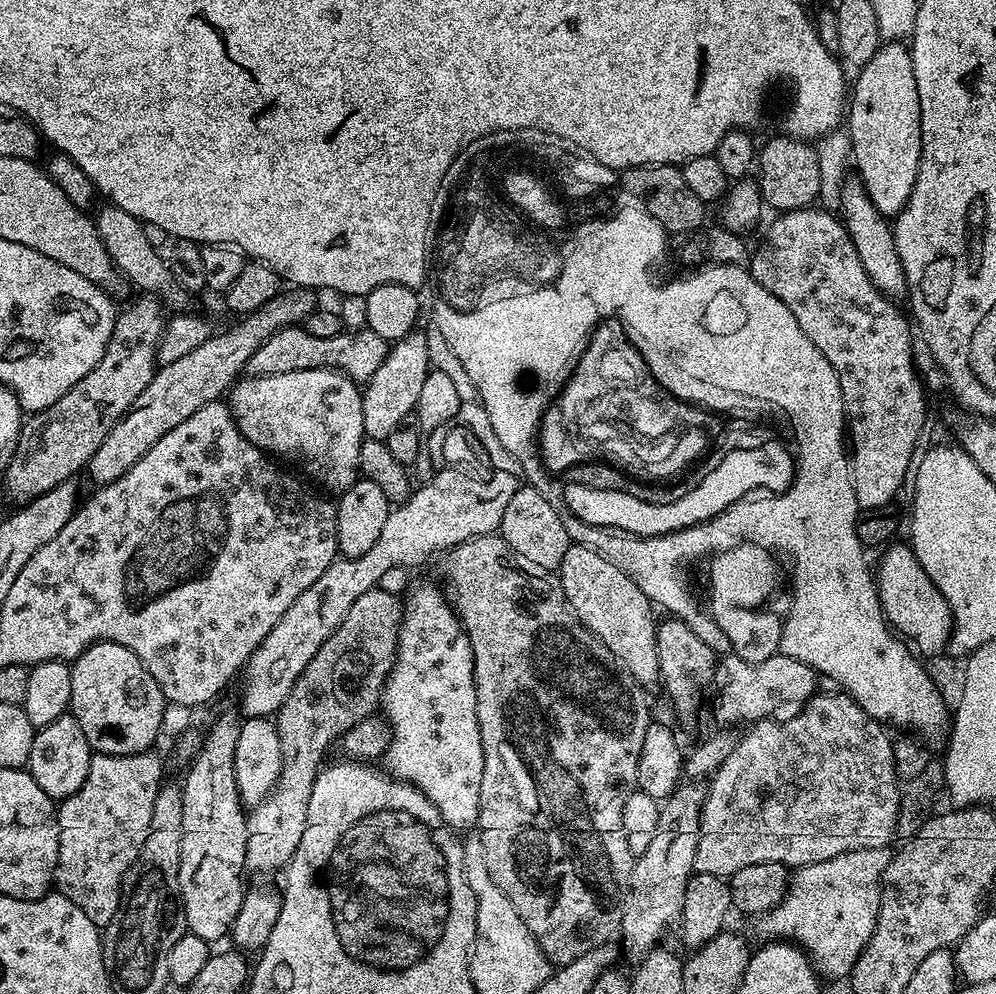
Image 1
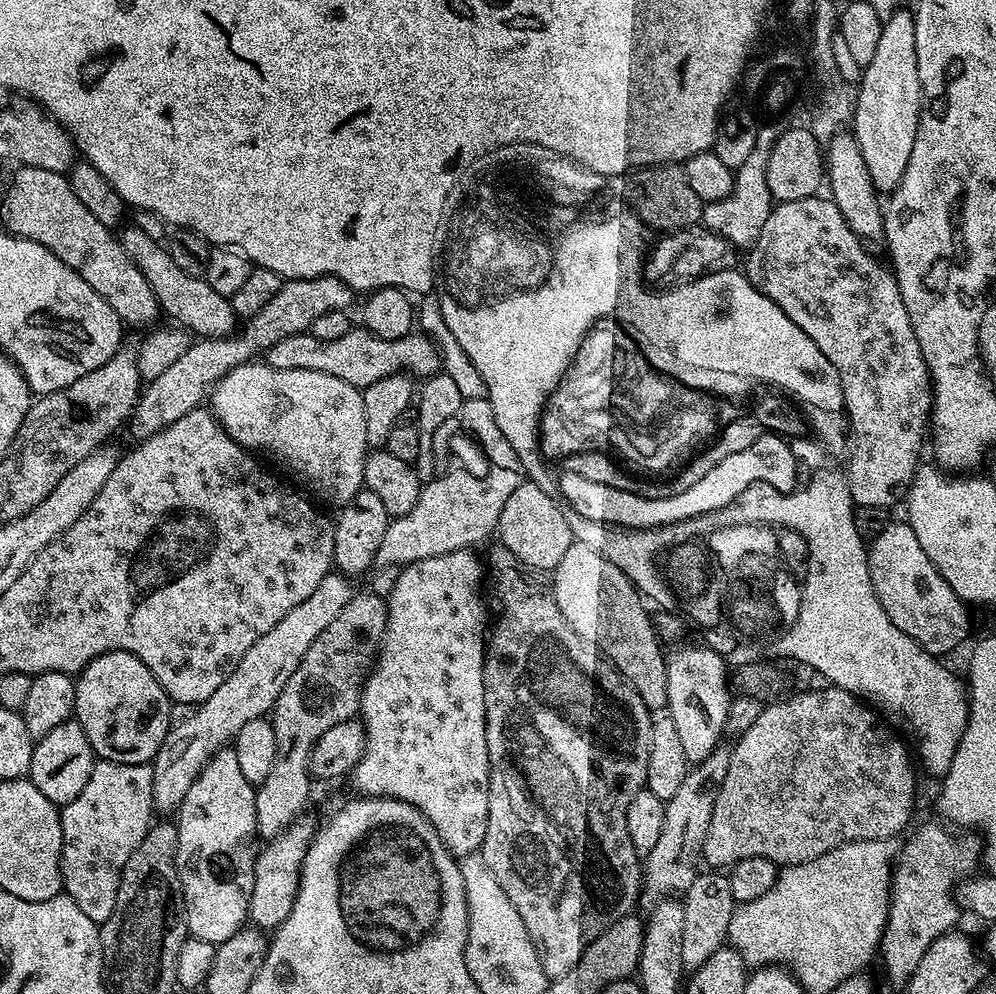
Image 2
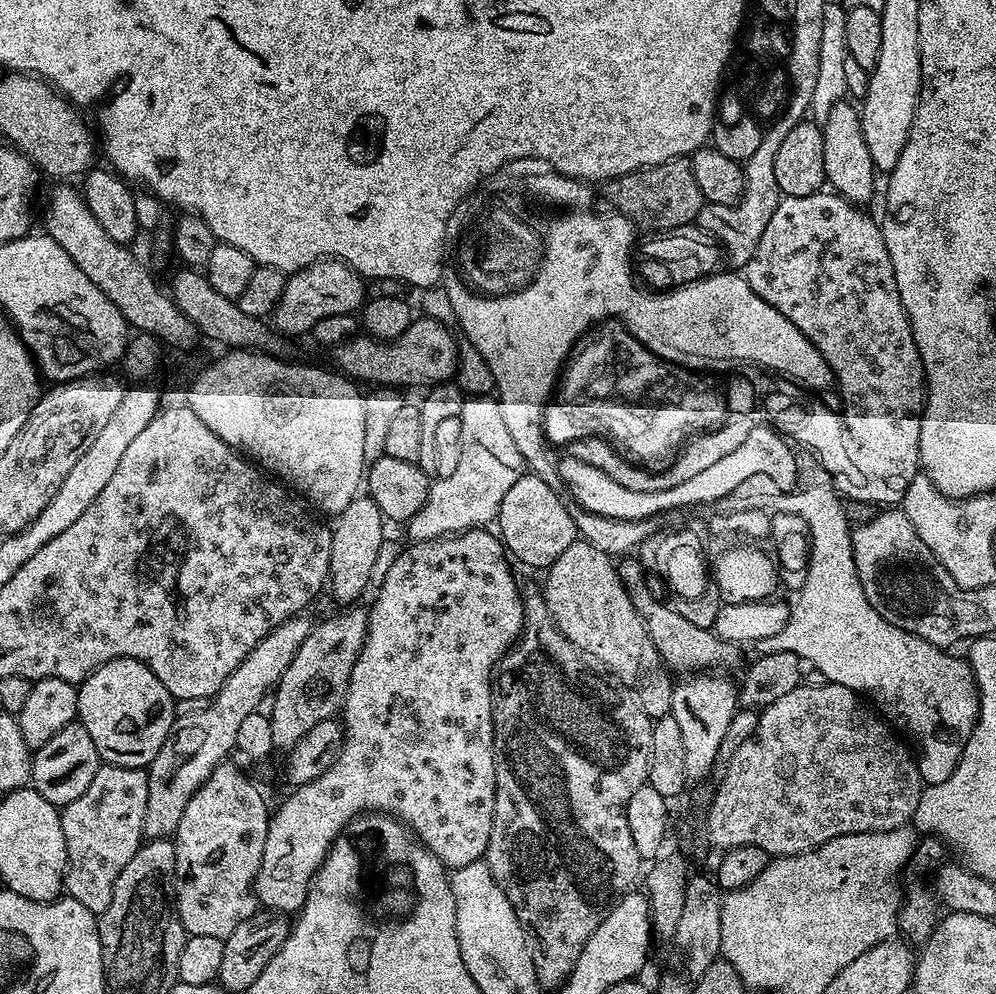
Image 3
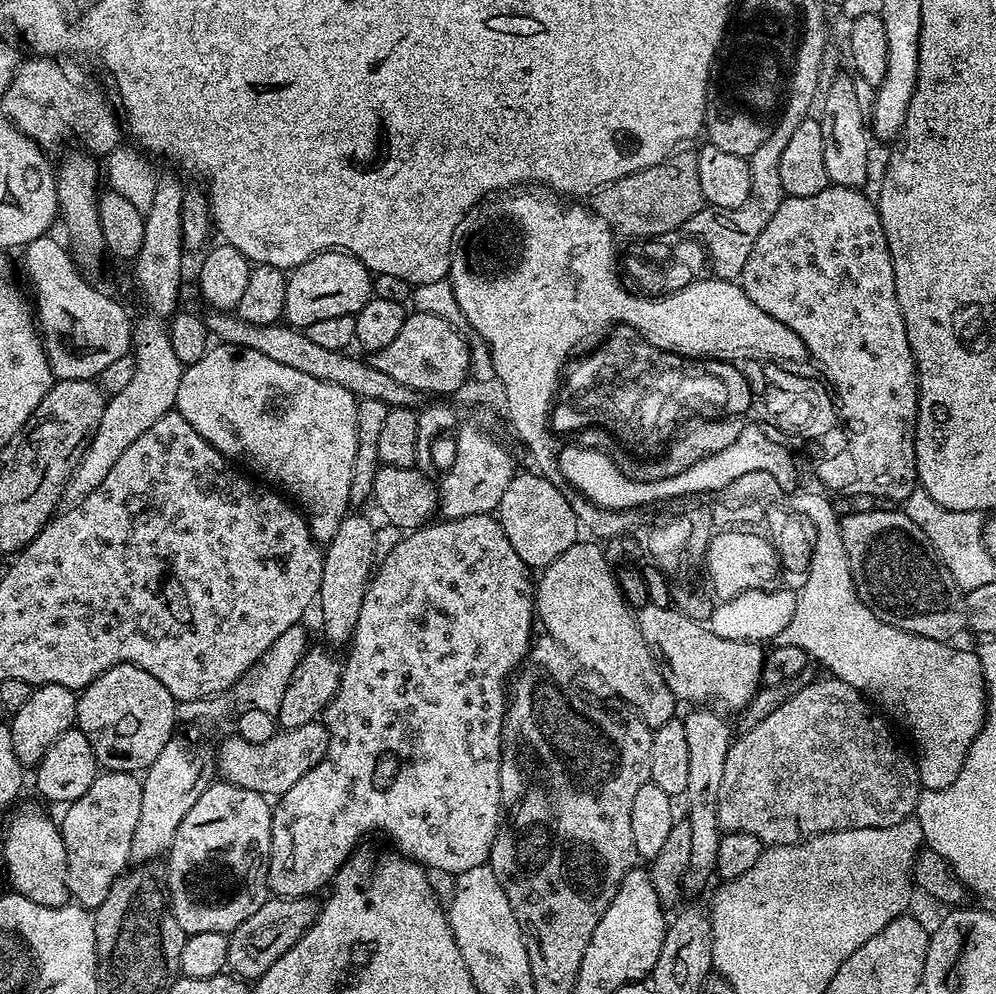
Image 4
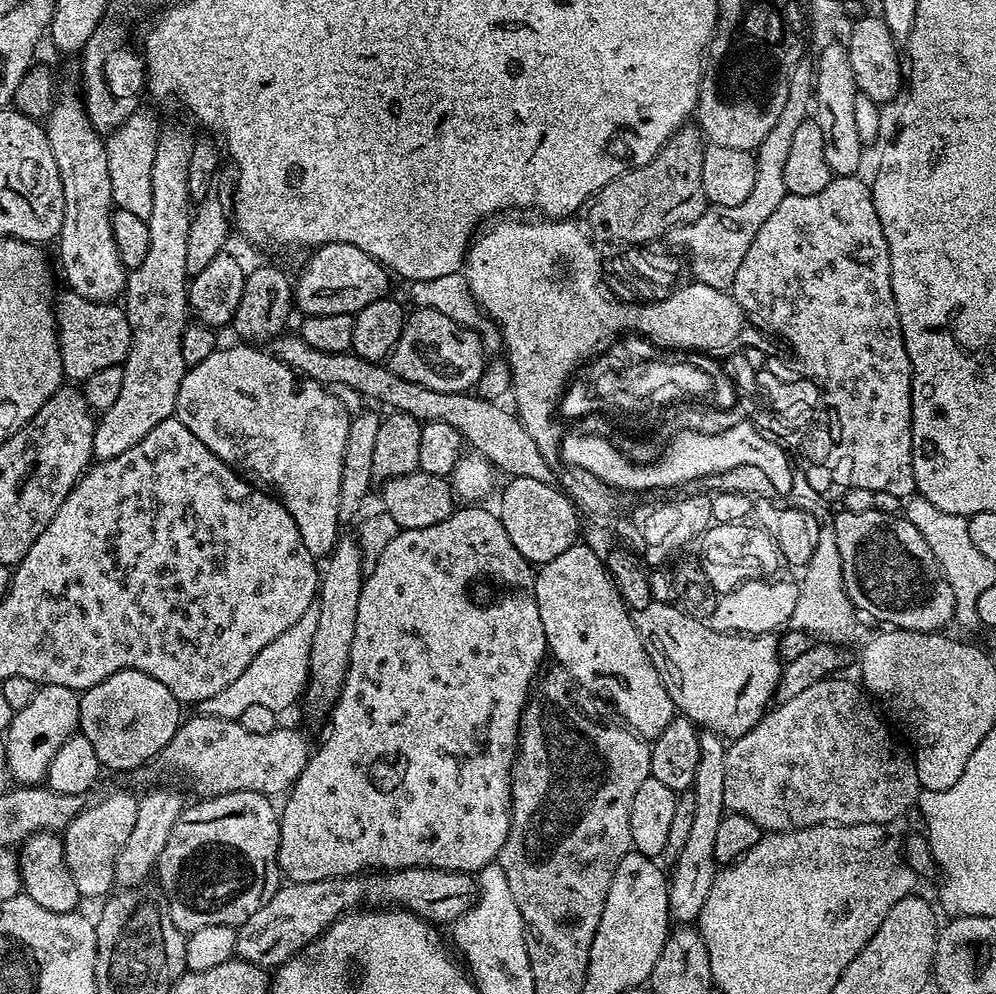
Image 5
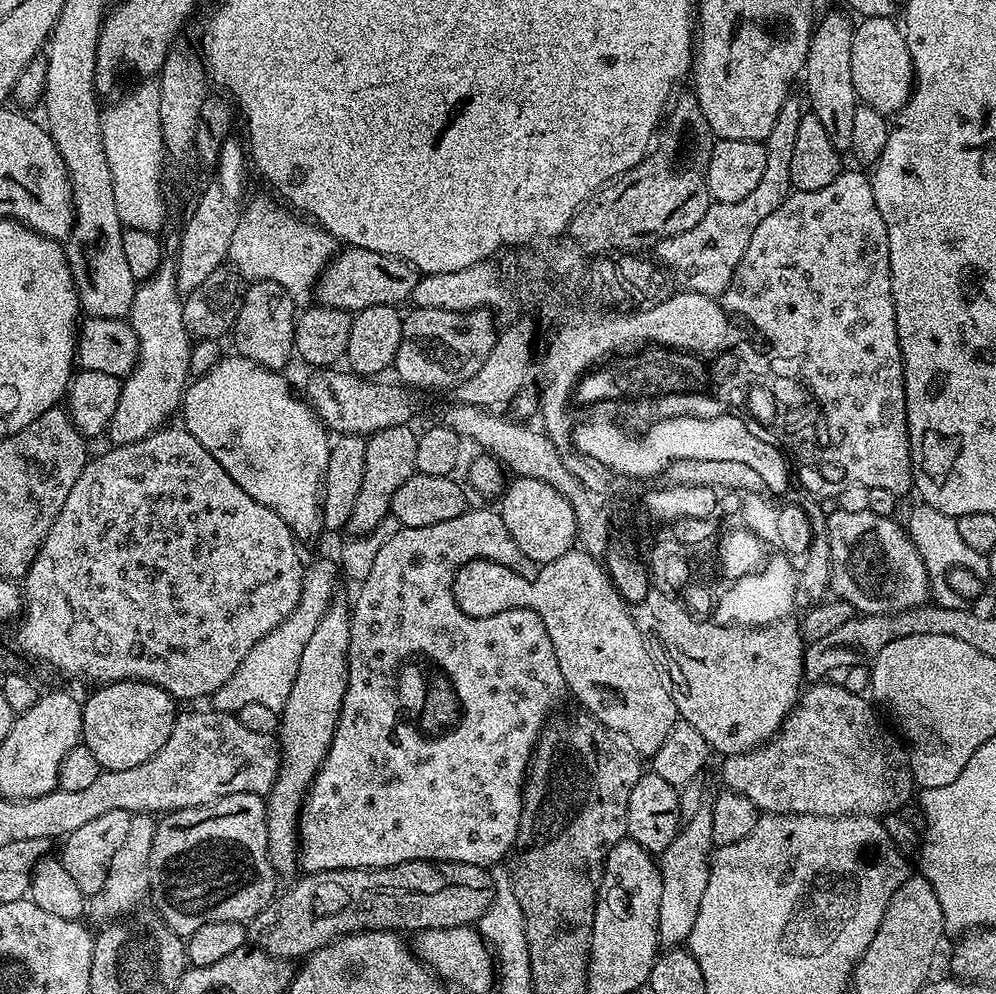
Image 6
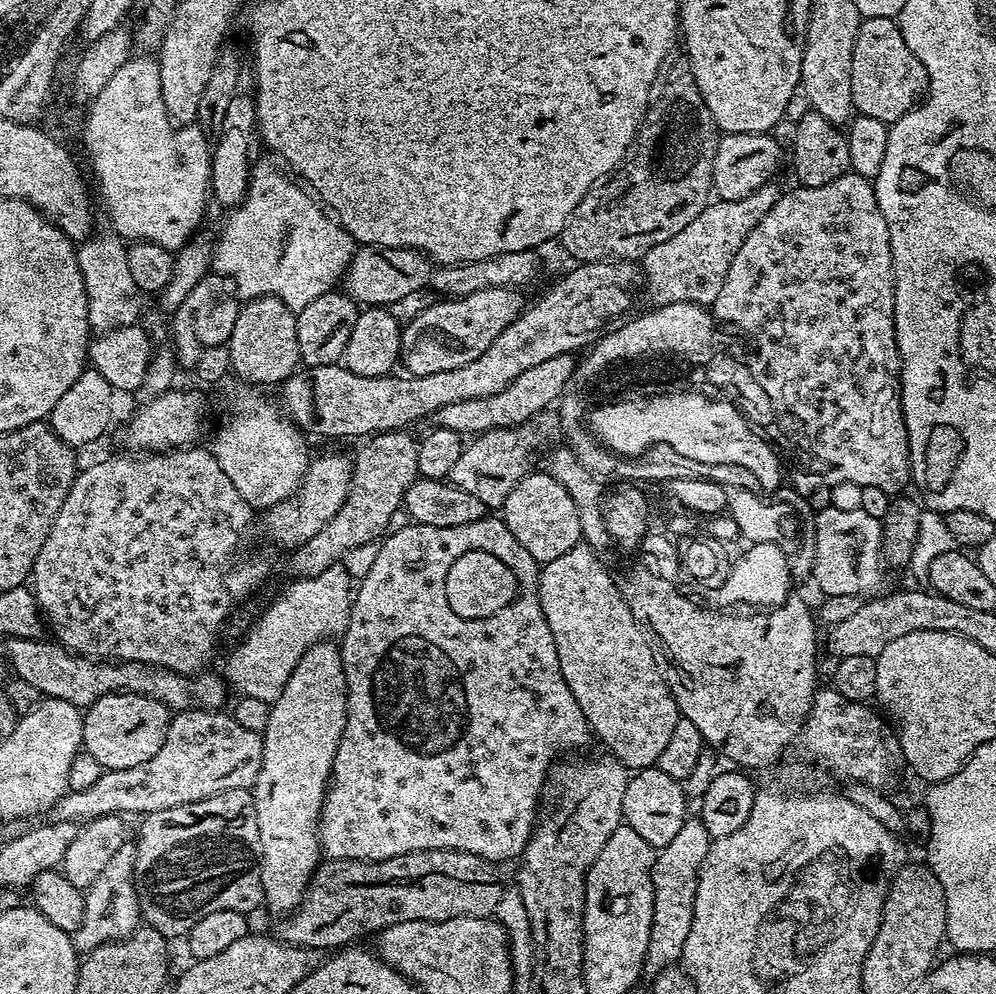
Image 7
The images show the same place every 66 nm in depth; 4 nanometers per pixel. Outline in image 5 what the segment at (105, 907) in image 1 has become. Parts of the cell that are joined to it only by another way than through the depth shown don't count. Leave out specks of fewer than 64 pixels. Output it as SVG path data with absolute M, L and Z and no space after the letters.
M112 792L101 804L96 804L93 808L91 805L81 812L64 829L62 839L66 866L70 870L70 878L74 878L74 886L78 886L81 897L104 898L113 891L116 859L118 854L122 854L122 846L126 846L126 838L130 838L134 830L139 805L139 799L135 795L123 796L120 792Z

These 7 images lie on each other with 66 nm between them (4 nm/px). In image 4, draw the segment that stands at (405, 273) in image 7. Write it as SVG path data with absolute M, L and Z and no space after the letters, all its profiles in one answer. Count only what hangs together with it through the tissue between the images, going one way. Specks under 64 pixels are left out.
M320 252L317 256L311 256L306 262L291 269L286 276L286 302L284 303L283 319L293 328L307 330L310 322L318 318L342 318L343 316L355 316L366 306L368 300L373 299L372 292L373 273L358 258L354 258L348 252Z

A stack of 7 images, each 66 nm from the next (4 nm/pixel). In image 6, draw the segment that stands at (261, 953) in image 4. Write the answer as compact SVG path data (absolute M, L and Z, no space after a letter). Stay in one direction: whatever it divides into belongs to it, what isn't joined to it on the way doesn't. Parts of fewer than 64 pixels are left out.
M411 860L395 864L389 868L343 868L342 870L322 870L311 874L301 875L301 880L293 888L288 888L279 893L257 916L247 925L248 940L255 947L261 948L266 954L276 956L280 960L295 961L295 956L307 958L313 952L317 952L322 946L348 936L352 932L383 932L385 930L405 930L404 928L463 928L472 926L479 921L480 916L490 906L492 901L492 873L487 867L478 864L467 864L466 862L454 862L453 860Z

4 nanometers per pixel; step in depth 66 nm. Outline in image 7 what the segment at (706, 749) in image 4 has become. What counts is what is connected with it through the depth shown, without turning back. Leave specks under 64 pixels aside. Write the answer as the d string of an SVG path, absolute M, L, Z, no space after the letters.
M689 818L684 821L682 830L674 834L674 839L655 853L652 861L654 918L650 926L650 942L644 955L644 971L649 977L655 978L684 955L690 922L694 918L694 898L700 881L700 868L708 853L709 843L706 826L698 818Z

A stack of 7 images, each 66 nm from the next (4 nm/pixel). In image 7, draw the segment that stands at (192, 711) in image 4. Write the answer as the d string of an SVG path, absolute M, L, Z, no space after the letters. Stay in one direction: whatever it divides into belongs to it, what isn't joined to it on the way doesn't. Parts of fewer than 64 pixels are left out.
M343 563L322 570L322 574L302 576L281 594L264 612L260 624L248 632L248 637L228 656L228 665L222 669L233 693L241 697L258 698L271 705L282 694L298 658L310 650L310 646L343 633L352 612L354 581Z

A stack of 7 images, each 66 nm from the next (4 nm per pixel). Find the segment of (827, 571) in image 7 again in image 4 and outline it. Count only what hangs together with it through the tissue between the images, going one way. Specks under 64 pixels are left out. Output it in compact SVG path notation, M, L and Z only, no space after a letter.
M897 510L897 512L852 512L849 516L846 514L840 516L840 529L842 530L842 546L846 546L846 559L850 561L850 574L854 578L854 586L856 587L856 596L859 598L861 602L866 605L871 612L877 616L879 620L882 622L886 622L890 626L894 626L895 628L901 628L902 630L906 630L910 634L918 634L922 638L934 638L935 640L942 640L945 642L951 641L952 636L952 590L954 591L954 583L952 580L951 574L945 570L944 565L940 563L940 561L933 556L932 546L930 541L927 540L926 534L922 532L922 530L915 525L914 522L910 520L907 516L906 512L903 510Z

